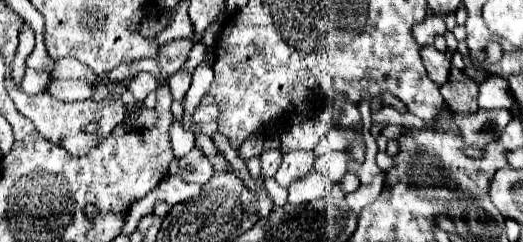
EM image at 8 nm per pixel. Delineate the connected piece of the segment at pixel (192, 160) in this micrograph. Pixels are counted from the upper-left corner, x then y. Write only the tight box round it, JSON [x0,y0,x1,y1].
[178,147,214,185]

